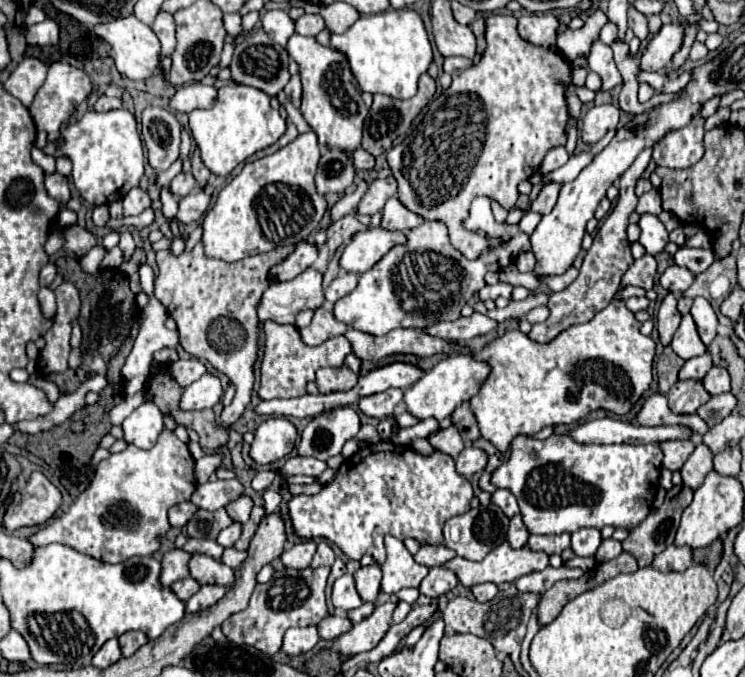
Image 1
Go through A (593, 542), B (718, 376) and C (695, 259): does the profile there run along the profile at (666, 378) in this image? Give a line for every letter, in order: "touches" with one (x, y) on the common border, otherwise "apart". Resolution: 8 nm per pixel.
A: apart
B: apart
C: apart

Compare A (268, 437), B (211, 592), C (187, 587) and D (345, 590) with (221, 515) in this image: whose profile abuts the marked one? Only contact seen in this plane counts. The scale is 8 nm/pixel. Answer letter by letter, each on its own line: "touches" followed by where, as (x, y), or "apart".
A: apart
B: apart
C: apart
D: apart

